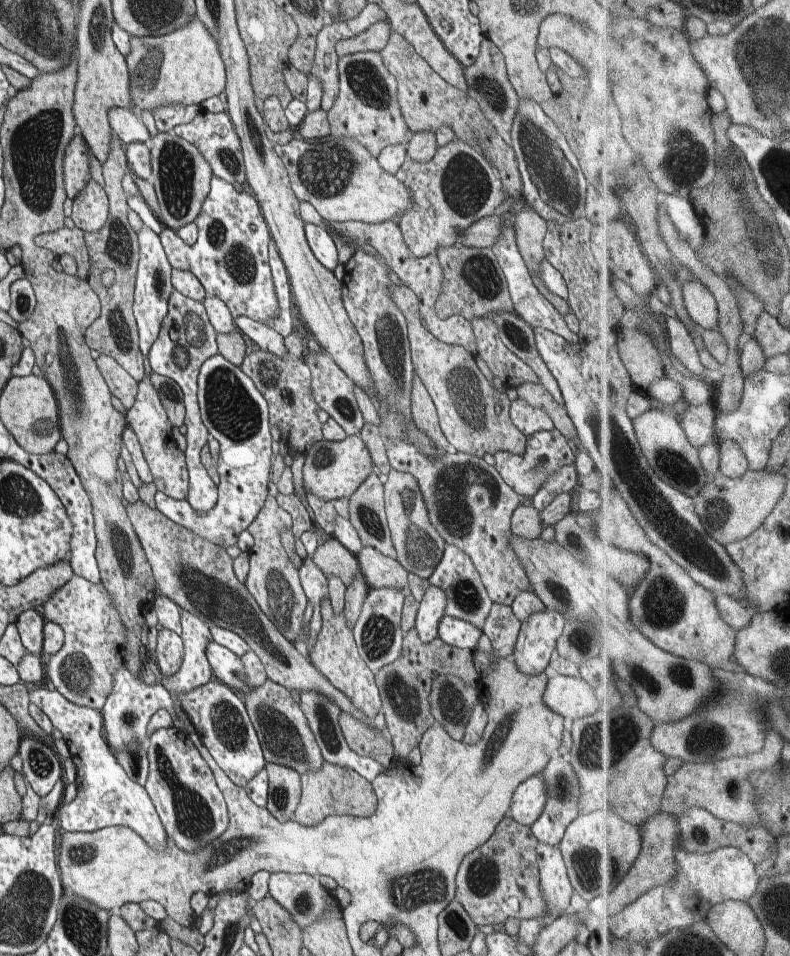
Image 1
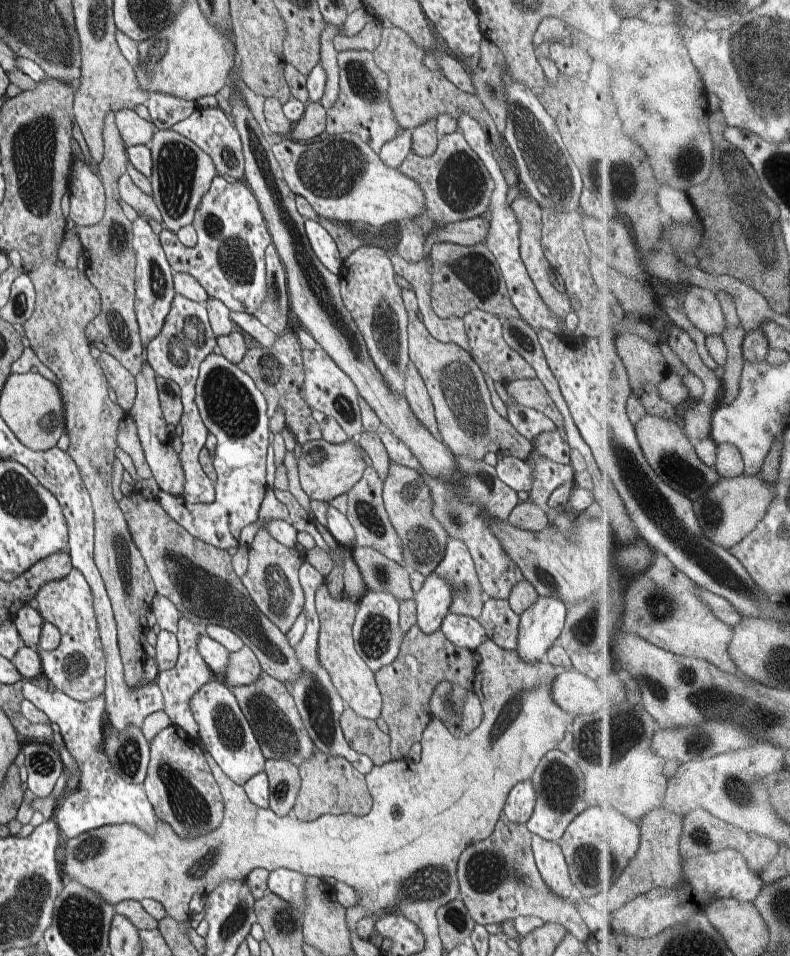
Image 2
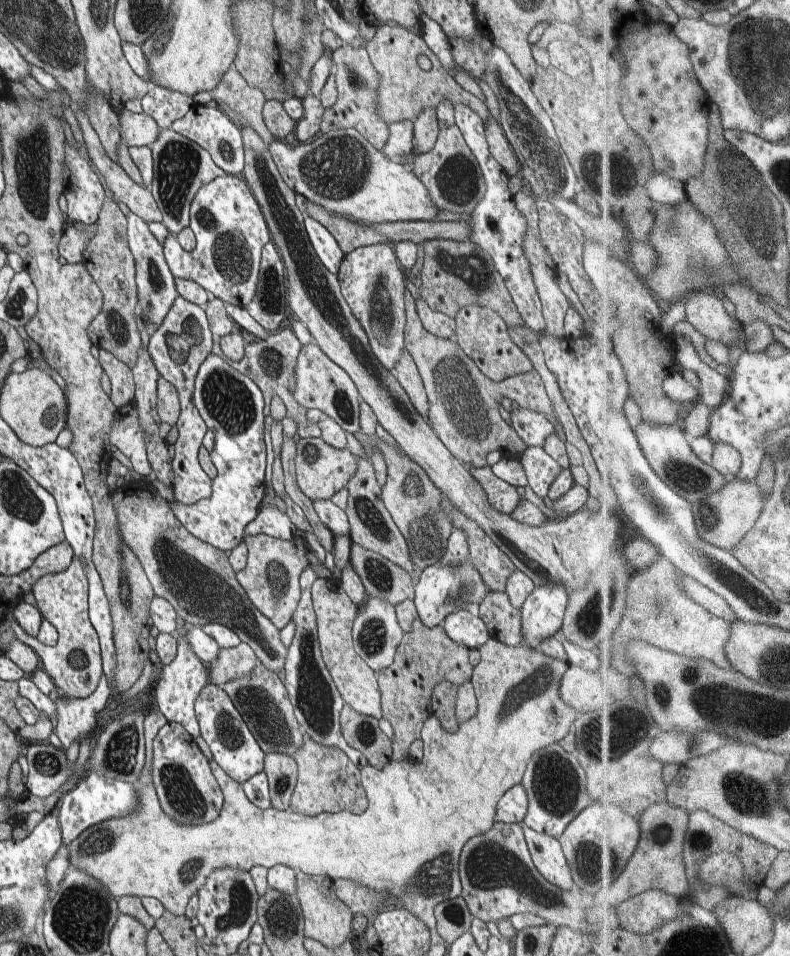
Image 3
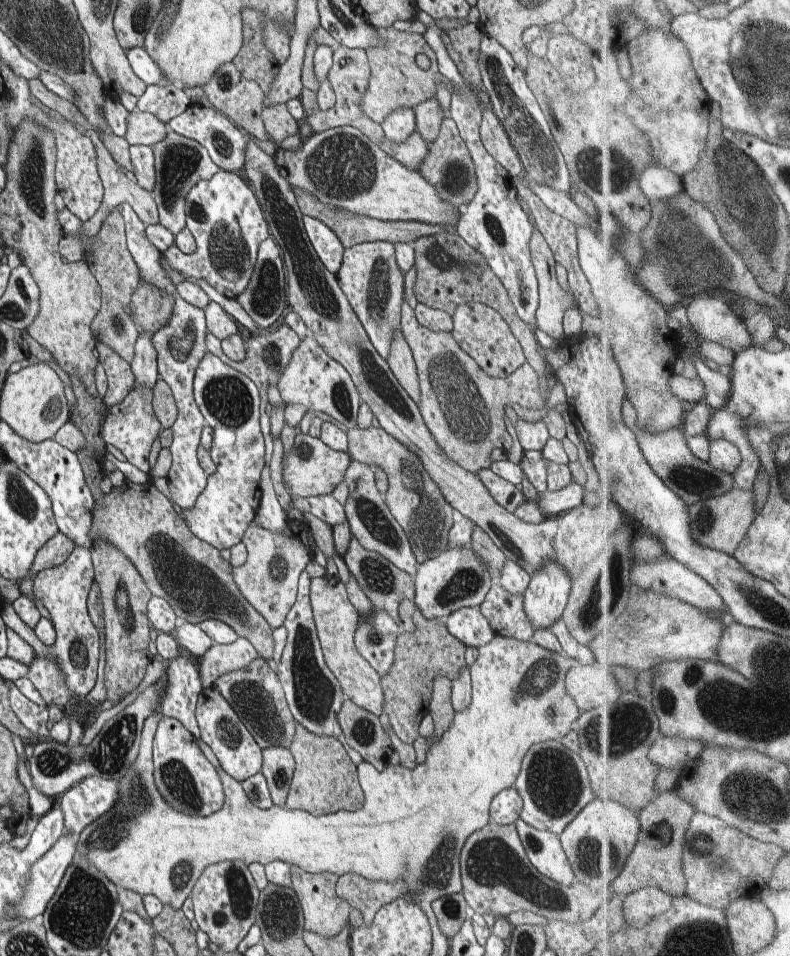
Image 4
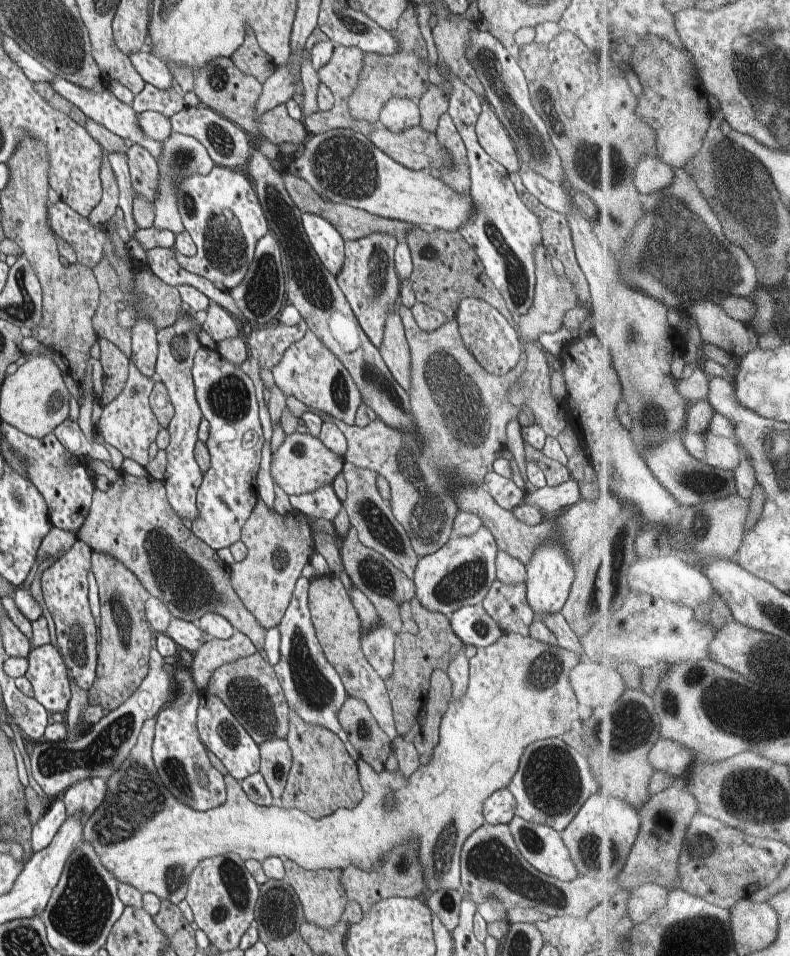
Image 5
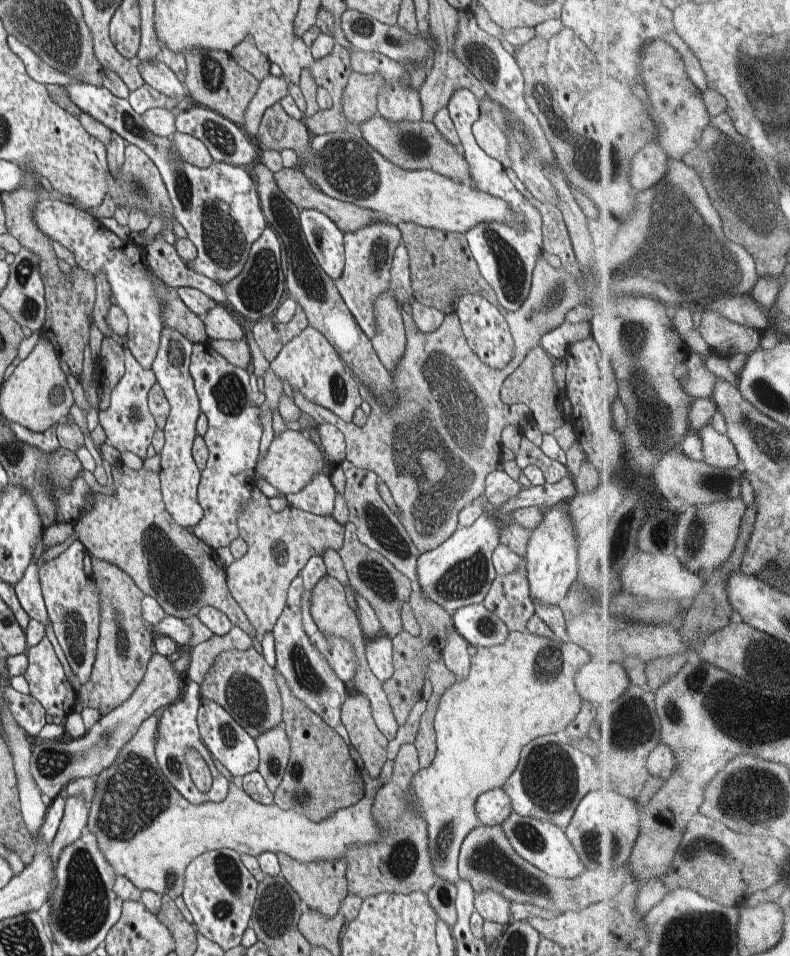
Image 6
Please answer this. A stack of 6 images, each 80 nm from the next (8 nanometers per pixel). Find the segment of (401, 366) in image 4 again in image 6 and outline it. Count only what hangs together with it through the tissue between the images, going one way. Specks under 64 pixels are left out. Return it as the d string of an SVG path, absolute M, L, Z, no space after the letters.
M391 292L382 293L375 301L377 333L370 340L391 375L397 369L407 347L401 311Z

